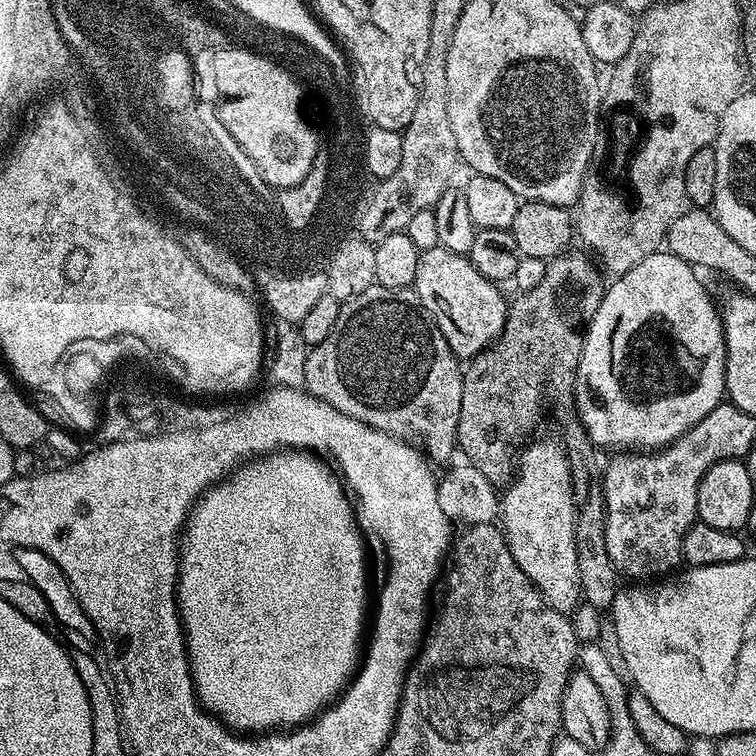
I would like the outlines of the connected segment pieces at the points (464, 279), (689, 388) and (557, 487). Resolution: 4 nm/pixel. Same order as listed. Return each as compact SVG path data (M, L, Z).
M439 246L420 253L414 285L415 299L440 327L450 350L461 362L471 361L479 352L500 339L508 317L509 301L493 281L487 280L467 256L454 254Z
M661 250L650 254L650 258L642 258L642 262L638 262L638 266L634 266L634 270L630 270L626 274L615 277L607 285L602 302L598 306L598 310L594 314L594 318L589 320L586 325L584 334L584 345L582 346L582 354L578 362L578 370L576 371L576 386L574 389L574 412L578 417L580 425L586 430L588 437L592 439L592 443L596 445L597 449L604 450L604 448L616 448L612 450L659 450L668 447L677 440L683 432L689 432L698 422L702 422L702 418L706 418L706 414L710 414L710 410L717 408L725 399L726 389L724 386L724 375L726 374L726 346L724 345L724 324L720 321L720 314L717 305L712 305L712 300L708 297L708 292L704 289L704 284L699 280L697 269L686 263L682 258L678 258L672 252Z
M559 439L535 440L525 443L519 453L519 467L499 497L498 520L522 574L530 578L549 606L571 614L582 600L576 550L578 500L574 495L572 466Z

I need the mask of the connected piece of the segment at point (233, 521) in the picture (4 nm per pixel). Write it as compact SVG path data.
M281 450L253 458L239 465L230 478L201 492L196 505L188 514L188 521L184 523L182 539L178 544L180 571L176 574L176 607L180 609L180 625L184 628L184 646L188 650L192 685L196 699L205 712L237 733L264 734L281 726L299 726L311 721L335 701L347 688L362 656L362 637L366 632L364 611L370 608L368 560L364 557L364 544L366 540L356 522L353 501L341 477L319 455L310 452Z

